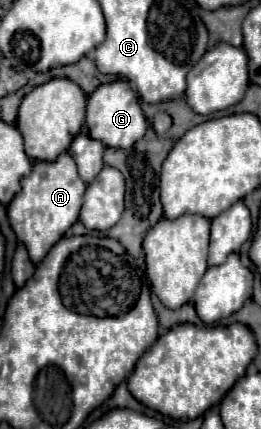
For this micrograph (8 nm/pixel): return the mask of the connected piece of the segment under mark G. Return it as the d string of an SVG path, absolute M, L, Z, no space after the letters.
M116 80L110 84L98 86L90 96L88 96L88 106L86 106L86 126L92 138L100 140L106 146L112 148L130 148L136 140L140 140L146 132L146 118L140 108L136 92L130 88L126 80Z

